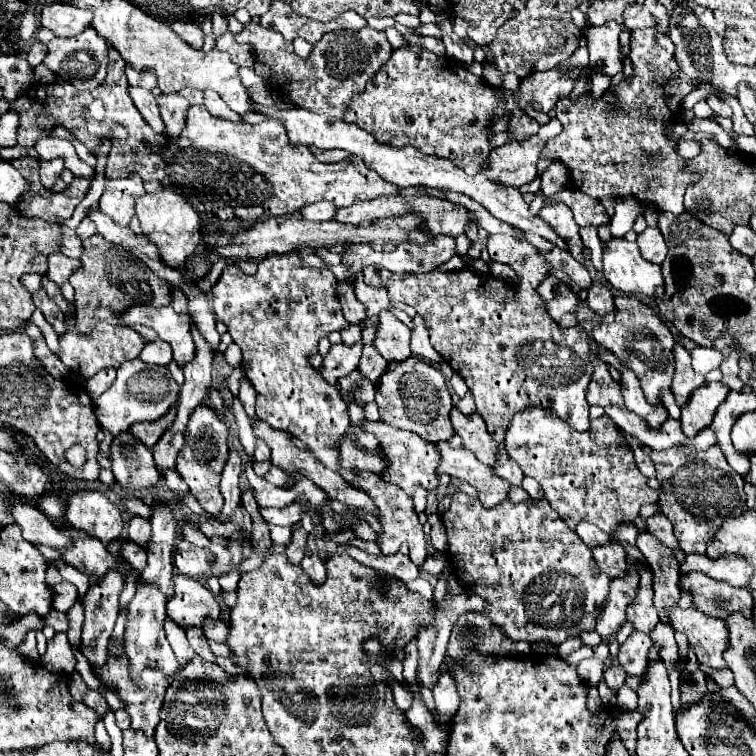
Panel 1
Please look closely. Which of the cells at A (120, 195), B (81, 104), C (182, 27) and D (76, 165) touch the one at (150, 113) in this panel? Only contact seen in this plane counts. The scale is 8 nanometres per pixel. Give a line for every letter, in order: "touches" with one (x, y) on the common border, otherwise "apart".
A: apart
B: touches (142, 115)
C: apart
D: apart

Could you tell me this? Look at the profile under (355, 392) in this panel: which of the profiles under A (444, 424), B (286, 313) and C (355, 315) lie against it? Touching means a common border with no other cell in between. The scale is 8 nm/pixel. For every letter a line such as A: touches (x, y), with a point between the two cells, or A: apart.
A: touches (375, 392)
B: touches (340, 395)
C: apart

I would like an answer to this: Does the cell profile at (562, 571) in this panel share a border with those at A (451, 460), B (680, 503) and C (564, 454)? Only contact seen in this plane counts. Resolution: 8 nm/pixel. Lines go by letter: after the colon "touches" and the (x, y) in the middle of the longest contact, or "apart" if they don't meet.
A: touches (491, 506)
B: apart
C: touches (558, 514)

